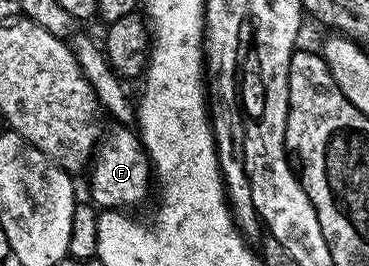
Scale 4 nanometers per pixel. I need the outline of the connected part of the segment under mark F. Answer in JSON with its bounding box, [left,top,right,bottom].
[87,126,154,209]

